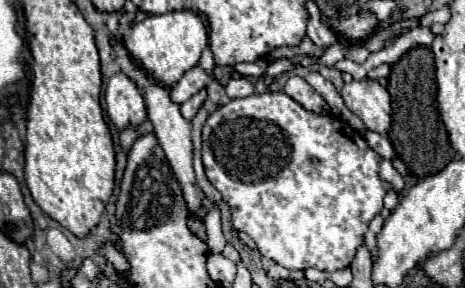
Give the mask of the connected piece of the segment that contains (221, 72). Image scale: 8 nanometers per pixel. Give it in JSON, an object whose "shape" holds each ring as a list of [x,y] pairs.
{"shape":[[[215,65],[215,71],[213,71],[213,77],[225,87],[227,85],[227,81],[229,79],[233,79],[233,77],[237,77],[237,73],[235,73],[235,69],[231,67],[231,65]]]}

